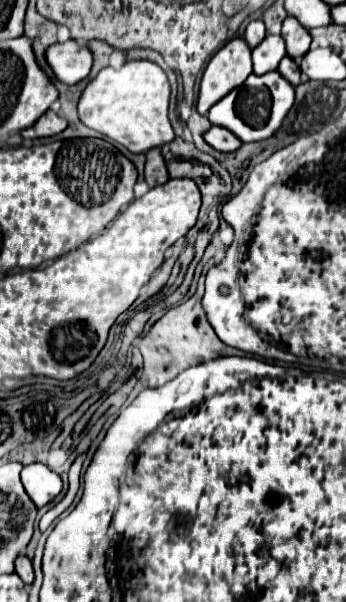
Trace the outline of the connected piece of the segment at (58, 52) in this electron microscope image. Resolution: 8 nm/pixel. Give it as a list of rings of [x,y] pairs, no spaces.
[[[68,39],[66,43],[54,43],[46,49],[46,61],[52,67],[56,79],[66,85],[76,85],[86,79],[92,67],[90,49],[76,39]]]

